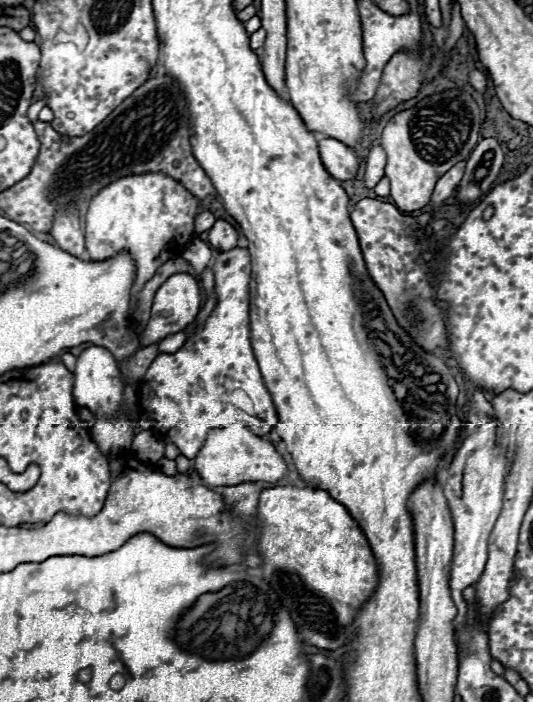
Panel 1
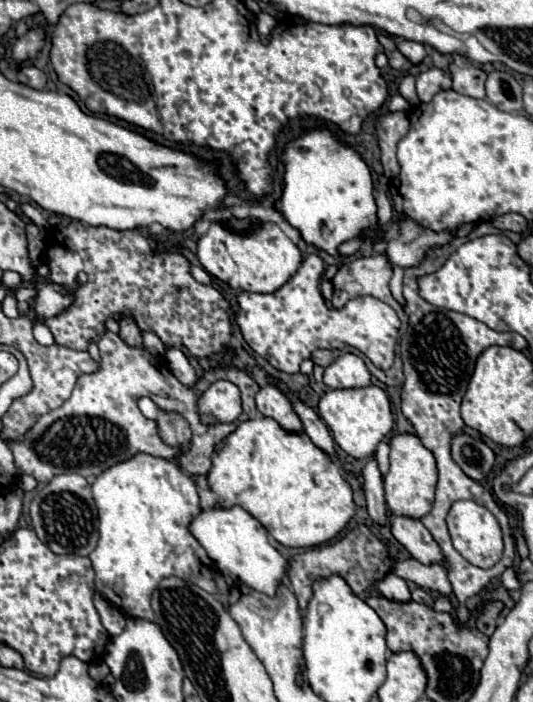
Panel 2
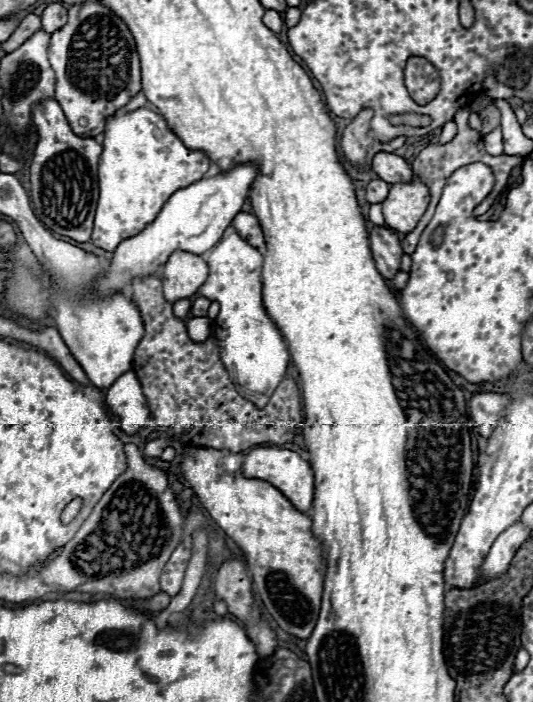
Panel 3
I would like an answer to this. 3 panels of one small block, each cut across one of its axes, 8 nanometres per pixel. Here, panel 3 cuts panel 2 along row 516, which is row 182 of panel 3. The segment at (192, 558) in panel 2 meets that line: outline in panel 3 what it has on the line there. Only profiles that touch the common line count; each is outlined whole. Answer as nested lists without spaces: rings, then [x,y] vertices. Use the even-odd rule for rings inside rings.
[[[146,106],[124,112],[124,114],[114,114],[108,118],[106,128],[104,128],[104,152],[100,156],[100,168],[98,168],[98,182],[100,182],[100,200],[96,208],[96,220],[94,220],[94,232],[92,232],[92,242],[98,248],[104,250],[114,250],[122,240],[136,236],[146,228],[146,224],[152,224],[166,204],[166,200],[180,188],[198,182],[210,166],[210,158],[202,150],[190,150],[184,146],[184,142],[168,128],[166,118]]]

